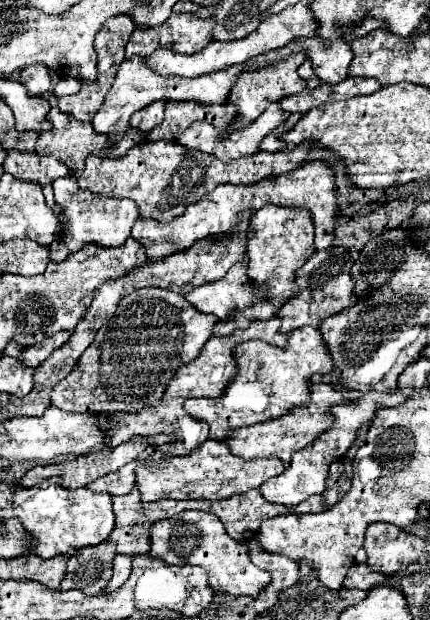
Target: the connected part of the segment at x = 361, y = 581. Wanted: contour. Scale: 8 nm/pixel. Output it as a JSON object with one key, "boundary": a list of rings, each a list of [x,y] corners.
{"boundary":[[[353,564],[347,570],[347,576],[343,580],[343,586],[347,588],[361,588],[361,590],[369,590],[375,584],[383,584],[387,578],[383,574],[371,572],[367,564]]]}

